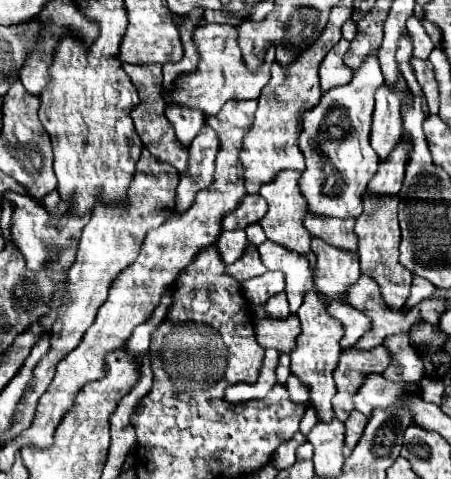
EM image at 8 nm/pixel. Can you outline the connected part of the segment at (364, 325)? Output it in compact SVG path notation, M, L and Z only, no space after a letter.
M330 299L328 303L328 311L334 319L338 319L344 327L344 337L340 341L340 345L346 349L346 347L352 347L360 337L362 333L366 333L370 329L370 321L366 319L366 315L362 315L360 311L356 311L354 307L346 305L346 303L338 303L334 299Z

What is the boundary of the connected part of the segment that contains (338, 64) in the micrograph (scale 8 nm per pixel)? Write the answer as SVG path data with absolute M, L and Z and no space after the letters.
M340 41L336 45L336 49L332 49L326 59L322 61L320 67L320 81L322 81L322 91L330 91L332 87L340 87L346 85L352 79L352 71L350 67L344 65L342 55L348 51L348 41Z

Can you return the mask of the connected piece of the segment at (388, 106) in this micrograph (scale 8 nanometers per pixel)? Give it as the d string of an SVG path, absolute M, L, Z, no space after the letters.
M384 85L378 89L376 95L376 109L370 133L370 143L378 153L380 161L386 161L390 151L398 145L400 137L402 137L402 117L398 95L394 95L394 91L390 91Z

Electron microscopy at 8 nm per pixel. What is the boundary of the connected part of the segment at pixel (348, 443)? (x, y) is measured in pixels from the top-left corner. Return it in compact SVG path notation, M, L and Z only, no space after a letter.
M352 411L348 415L348 419L344 421L344 427L346 427L346 439L344 439L344 455L348 457L352 453L352 449L356 447L360 435L362 435L362 427L366 427L366 415L362 415L360 411Z

